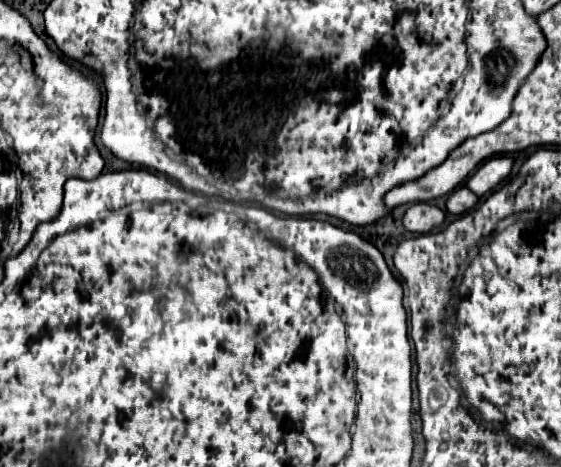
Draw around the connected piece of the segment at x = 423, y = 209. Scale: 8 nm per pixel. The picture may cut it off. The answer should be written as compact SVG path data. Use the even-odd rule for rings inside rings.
M414 203L402 217L402 225L412 233L428 233L444 221L444 211L428 203Z

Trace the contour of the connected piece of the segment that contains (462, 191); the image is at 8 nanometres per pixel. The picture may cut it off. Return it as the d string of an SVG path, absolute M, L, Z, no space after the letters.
M460 185L460 187L456 187L456 189L448 195L448 199L446 199L446 209L448 209L450 213L454 213L454 215L462 215L462 213L470 211L476 203L478 203L478 197L476 197L466 185Z

